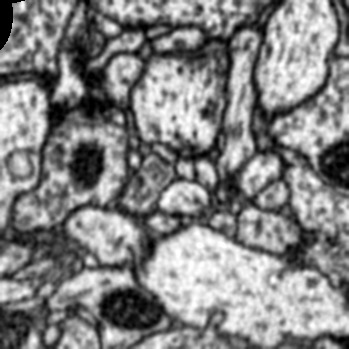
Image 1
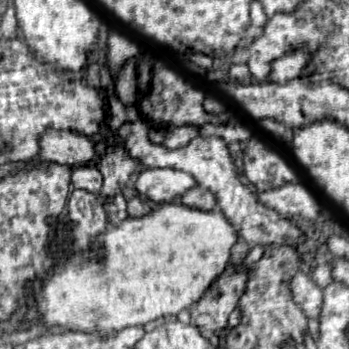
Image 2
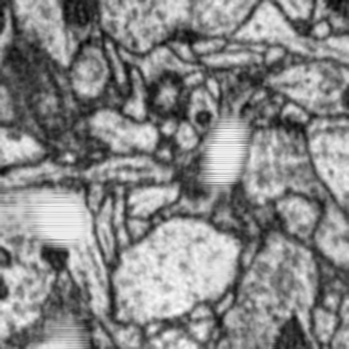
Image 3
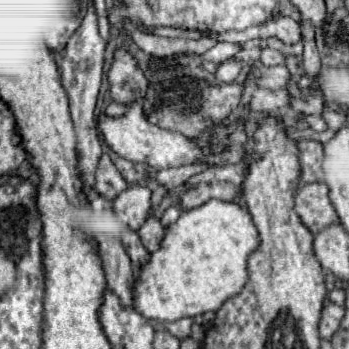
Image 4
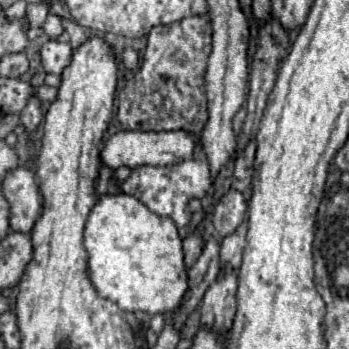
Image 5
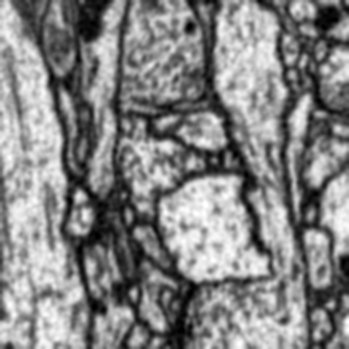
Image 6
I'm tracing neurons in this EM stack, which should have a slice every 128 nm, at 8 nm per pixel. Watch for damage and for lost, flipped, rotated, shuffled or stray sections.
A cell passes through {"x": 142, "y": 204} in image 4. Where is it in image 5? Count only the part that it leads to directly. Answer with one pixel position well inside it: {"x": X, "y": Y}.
{"x": 230, "y": 211}

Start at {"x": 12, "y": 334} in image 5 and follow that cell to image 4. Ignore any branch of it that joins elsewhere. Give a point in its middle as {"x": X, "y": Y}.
{"x": 333, "y": 315}

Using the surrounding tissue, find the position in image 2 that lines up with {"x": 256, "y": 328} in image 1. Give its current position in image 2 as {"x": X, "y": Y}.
{"x": 106, "y": 327}

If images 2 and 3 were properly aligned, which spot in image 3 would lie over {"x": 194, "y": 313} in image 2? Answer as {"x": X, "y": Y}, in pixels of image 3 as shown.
{"x": 195, "y": 315}

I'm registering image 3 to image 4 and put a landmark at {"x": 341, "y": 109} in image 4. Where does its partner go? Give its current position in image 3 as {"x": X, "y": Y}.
{"x": 333, "y": 107}

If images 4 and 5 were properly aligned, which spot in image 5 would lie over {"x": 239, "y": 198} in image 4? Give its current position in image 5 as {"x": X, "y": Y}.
{"x": 109, "y": 198}

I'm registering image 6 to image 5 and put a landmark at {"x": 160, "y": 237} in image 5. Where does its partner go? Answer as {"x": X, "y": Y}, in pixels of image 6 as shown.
{"x": 170, "y": 213}

